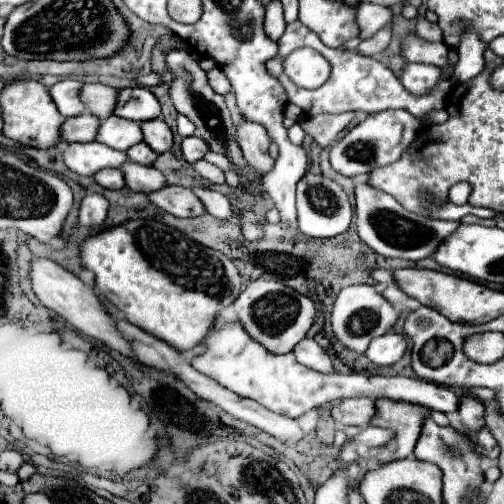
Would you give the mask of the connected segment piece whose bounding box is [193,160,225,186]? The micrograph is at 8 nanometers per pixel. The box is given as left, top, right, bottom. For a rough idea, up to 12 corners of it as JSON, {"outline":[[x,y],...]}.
{"outline":[[205,160],[193,164],[211,184],[225,184],[223,170]]}

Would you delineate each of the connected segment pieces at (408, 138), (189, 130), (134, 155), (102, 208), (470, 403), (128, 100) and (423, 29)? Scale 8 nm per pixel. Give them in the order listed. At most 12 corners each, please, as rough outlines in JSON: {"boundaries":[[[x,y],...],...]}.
{"boundaries":[[[405,110],[371,114],[333,144],[343,176],[393,164],[423,124]],[[179,114],[177,132],[185,136],[193,136],[195,124]],[[145,142],[127,150],[131,162],[151,166],[157,160]],[[89,192],[79,204],[79,224],[101,226],[109,202]],[[461,396],[457,418],[471,432],[479,432],[483,404],[473,396]],[[123,88],[115,114],[129,120],[161,116],[149,88]],[[419,18],[417,36],[427,42],[443,42],[441,28]]]}

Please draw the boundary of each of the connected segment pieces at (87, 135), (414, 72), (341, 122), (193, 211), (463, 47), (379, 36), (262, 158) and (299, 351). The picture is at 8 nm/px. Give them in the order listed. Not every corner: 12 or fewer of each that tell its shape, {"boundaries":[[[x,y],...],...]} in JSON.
{"boundaries":[[[81,114],[65,122],[65,142],[91,142],[101,120]],[[407,64],[401,84],[415,96],[429,94],[441,80],[433,64]],[[353,112],[311,116],[299,124],[321,148],[337,140]],[[185,186],[149,194],[157,208],[179,218],[205,214],[203,202]],[[465,32],[457,48],[455,82],[473,80],[485,68],[487,46]],[[389,30],[359,44],[359,52],[373,56],[389,46]],[[239,124],[243,158],[263,174],[273,168],[271,140],[261,124]],[[311,338],[301,340],[293,352],[303,366],[333,374],[327,352]]]}

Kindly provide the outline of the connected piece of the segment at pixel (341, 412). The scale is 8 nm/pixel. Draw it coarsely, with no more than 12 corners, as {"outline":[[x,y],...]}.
{"outline":[[347,398],[333,408],[335,422],[365,428],[375,412],[371,398]]}

